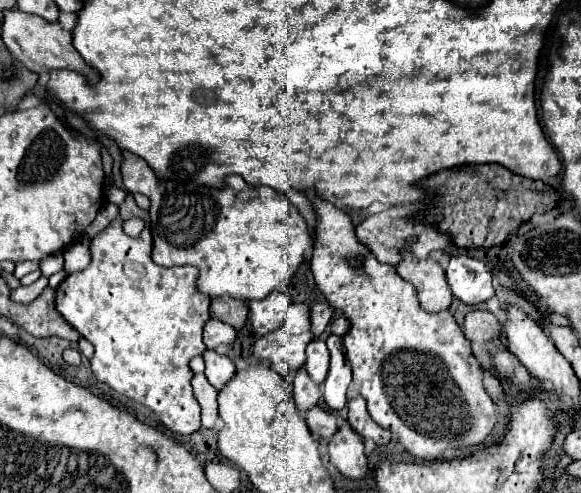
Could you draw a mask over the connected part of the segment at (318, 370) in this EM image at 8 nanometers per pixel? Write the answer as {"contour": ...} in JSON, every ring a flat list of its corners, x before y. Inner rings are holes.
{"contour":[[313,340,313,344,307,346,305,366,307,366,307,372,315,384,325,382,325,376,329,370,329,350,323,340]]}

